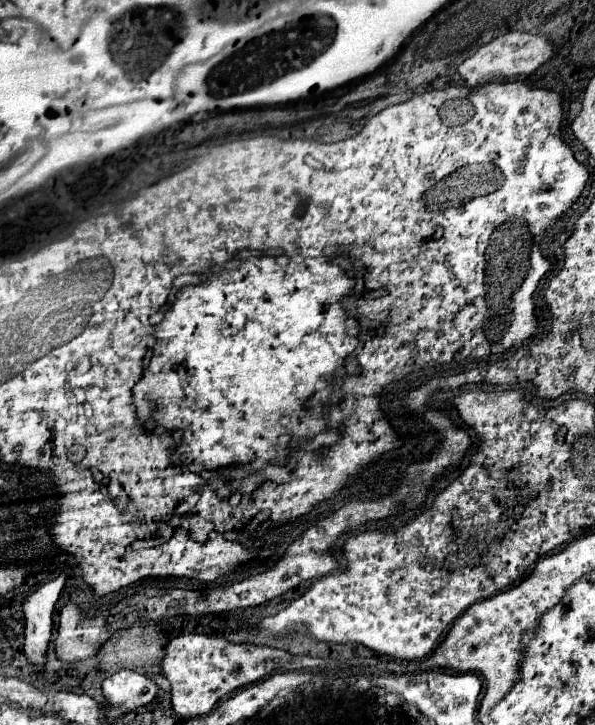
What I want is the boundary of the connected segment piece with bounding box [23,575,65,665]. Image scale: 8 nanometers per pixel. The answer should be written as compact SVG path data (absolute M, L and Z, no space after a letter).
M57 577L55 581L45 583L37 593L33 593L25 605L25 647L23 653L27 657L27 663L31 665L43 665L45 663L45 651L51 641L53 631L53 609L59 599L59 593L63 589L65 577Z

